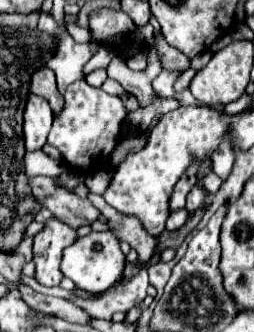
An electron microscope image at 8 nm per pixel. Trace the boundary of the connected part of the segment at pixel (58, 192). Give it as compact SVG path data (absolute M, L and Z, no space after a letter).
M48 176L28 178L28 186L32 188L36 202L42 208L48 208L70 228L80 228L82 224L90 224L100 216L100 212L90 204L90 200L82 200L70 190L56 186L56 182Z

